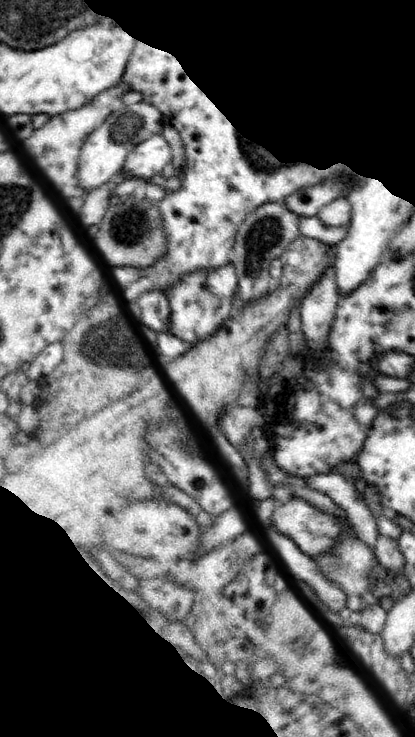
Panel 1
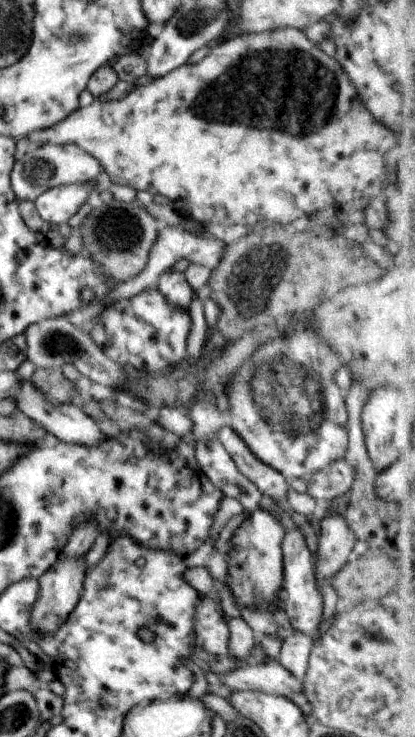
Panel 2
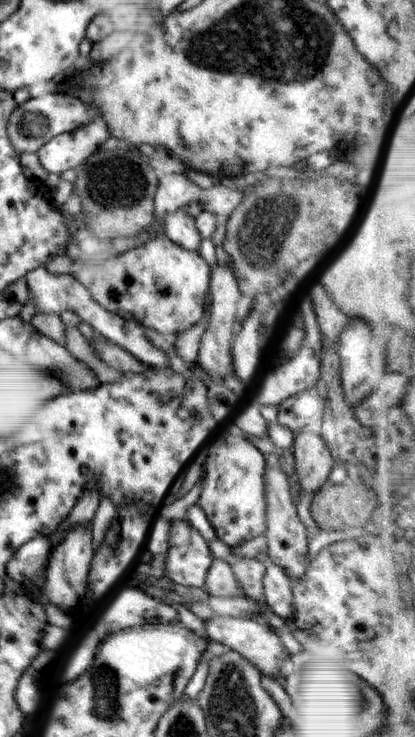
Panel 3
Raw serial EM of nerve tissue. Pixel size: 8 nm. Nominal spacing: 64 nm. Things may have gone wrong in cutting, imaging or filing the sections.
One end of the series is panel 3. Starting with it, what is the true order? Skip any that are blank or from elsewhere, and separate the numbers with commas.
3, 2, 1

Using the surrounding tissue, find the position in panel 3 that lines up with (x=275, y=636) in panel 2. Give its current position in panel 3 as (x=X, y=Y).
(x=255, y=566)

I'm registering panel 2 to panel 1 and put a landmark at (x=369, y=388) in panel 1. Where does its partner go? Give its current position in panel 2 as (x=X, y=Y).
(x=119, y=516)

